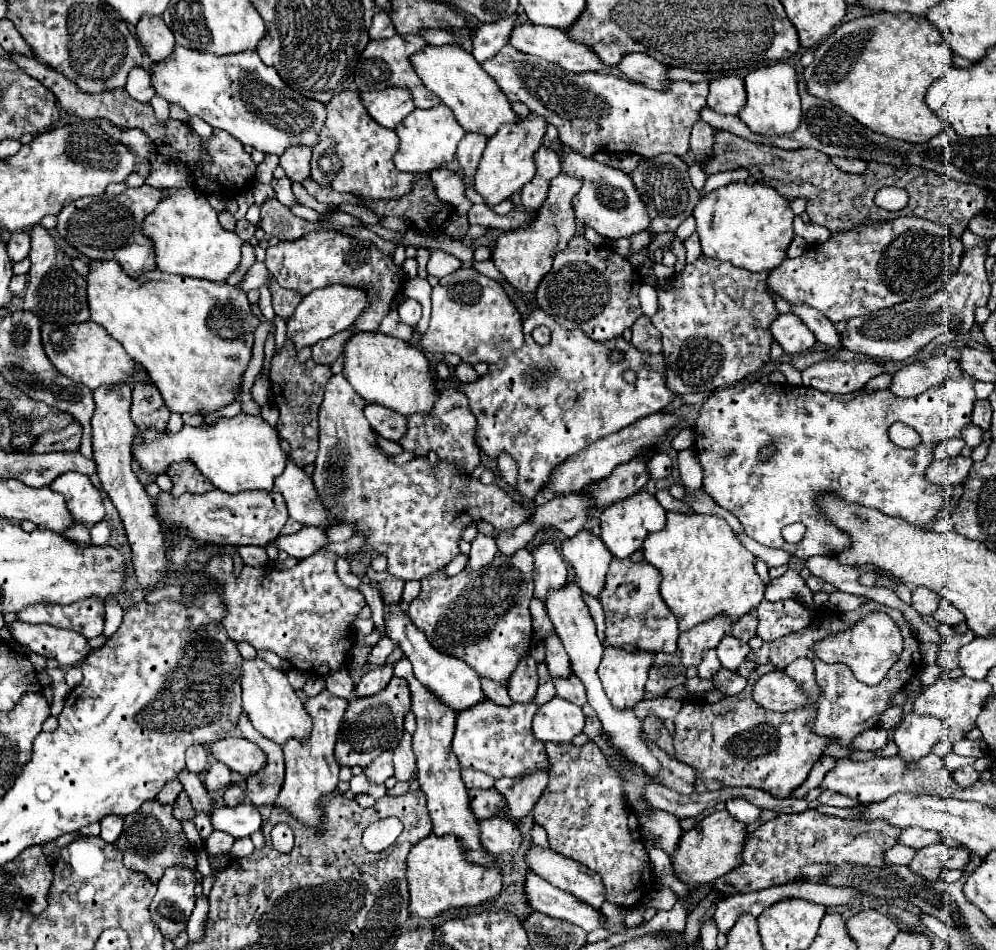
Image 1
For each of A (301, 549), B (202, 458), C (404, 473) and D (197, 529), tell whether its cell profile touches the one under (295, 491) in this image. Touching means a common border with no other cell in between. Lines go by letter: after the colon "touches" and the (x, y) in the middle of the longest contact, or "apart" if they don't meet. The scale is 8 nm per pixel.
A: touches (315, 526)
B: touches (280, 474)
C: touches (322, 501)
D: touches (285, 501)

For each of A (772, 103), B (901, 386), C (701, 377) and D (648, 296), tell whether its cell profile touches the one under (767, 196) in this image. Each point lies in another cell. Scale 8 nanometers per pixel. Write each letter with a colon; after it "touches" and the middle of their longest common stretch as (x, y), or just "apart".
A: apart
B: apart
C: touches (733, 265)
D: apart

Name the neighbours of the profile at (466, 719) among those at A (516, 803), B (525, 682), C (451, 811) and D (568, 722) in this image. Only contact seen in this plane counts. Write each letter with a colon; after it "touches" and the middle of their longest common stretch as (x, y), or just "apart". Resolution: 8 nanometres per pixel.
A: touches (522, 777)
B: touches (523, 702)
C: touches (452, 740)
D: touches (533, 731)

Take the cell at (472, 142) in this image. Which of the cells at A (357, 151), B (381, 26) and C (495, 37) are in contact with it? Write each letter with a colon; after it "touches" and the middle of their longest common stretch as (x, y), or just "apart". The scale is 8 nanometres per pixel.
A: apart
B: apart
C: apart

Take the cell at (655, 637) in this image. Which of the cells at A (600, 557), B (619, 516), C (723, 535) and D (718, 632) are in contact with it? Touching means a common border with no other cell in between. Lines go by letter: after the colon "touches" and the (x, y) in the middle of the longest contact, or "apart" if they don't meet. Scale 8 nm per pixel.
A: touches (605, 577)
B: touches (628, 556)
C: touches (660, 592)
D: touches (676, 642)

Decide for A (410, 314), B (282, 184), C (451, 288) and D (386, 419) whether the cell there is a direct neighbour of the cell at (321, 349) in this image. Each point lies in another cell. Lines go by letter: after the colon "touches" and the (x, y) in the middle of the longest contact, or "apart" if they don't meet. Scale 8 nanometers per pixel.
A: apart
B: apart
C: apart
D: apart

